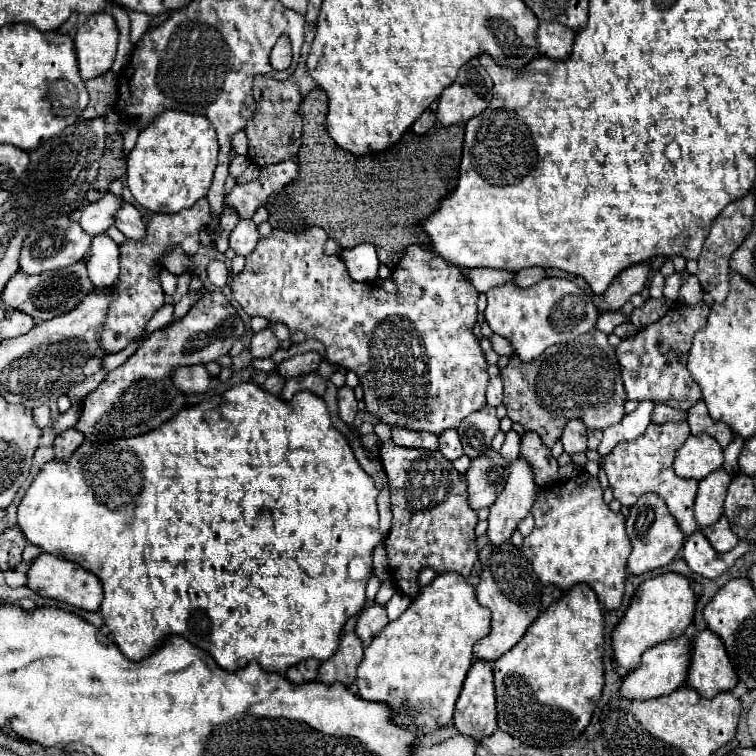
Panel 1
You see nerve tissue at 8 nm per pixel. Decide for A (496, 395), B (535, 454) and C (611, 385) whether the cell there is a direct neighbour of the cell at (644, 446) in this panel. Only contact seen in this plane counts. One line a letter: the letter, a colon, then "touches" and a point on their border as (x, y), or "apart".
A: apart
B: apart
C: apart

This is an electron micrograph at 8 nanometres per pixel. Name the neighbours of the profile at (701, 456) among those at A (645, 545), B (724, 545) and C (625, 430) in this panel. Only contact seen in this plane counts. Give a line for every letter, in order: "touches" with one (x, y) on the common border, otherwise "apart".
A: apart
B: apart
C: apart

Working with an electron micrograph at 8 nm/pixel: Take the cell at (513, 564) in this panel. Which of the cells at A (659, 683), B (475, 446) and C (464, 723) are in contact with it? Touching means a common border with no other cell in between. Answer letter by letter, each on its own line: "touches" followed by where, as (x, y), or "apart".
A: apart
B: apart
C: touches (482, 660)

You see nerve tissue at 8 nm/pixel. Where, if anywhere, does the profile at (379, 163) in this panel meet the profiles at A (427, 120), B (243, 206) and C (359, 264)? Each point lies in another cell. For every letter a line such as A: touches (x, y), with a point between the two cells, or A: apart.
A: touches (421, 134)
B: touches (287, 184)
C: touches (367, 243)

